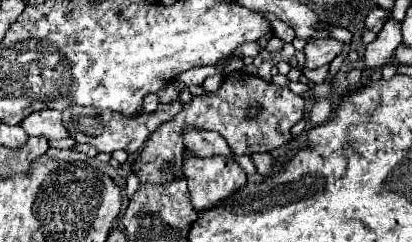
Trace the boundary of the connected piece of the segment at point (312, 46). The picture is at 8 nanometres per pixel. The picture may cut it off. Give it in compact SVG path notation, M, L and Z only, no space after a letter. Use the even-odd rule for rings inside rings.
M317 38L309 40L305 46L305 66L307 68L321 68L331 64L331 60L343 50L343 42L335 38Z

